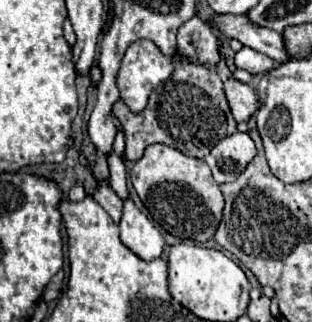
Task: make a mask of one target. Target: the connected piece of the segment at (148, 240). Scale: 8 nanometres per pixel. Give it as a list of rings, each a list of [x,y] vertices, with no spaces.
[[[124,200],[120,218],[120,240],[134,254],[144,260],[160,258],[164,250],[164,237],[148,216],[136,208],[132,200]]]

